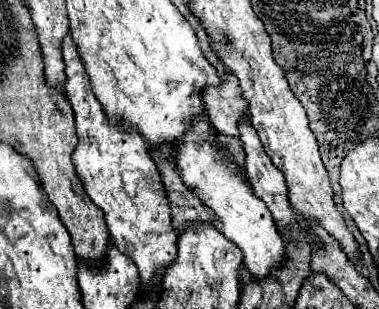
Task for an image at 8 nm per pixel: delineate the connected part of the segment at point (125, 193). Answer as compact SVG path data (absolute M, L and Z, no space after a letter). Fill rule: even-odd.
M73 35L63 39L65 61L65 95L75 111L75 125L79 143L73 151L75 171L91 197L103 209L115 247L133 259L141 281L153 285L157 269L165 269L177 257L177 235L171 229L171 211L167 207L161 175L149 155L147 143L129 123L109 123L109 117L93 93L89 75L79 57Z

